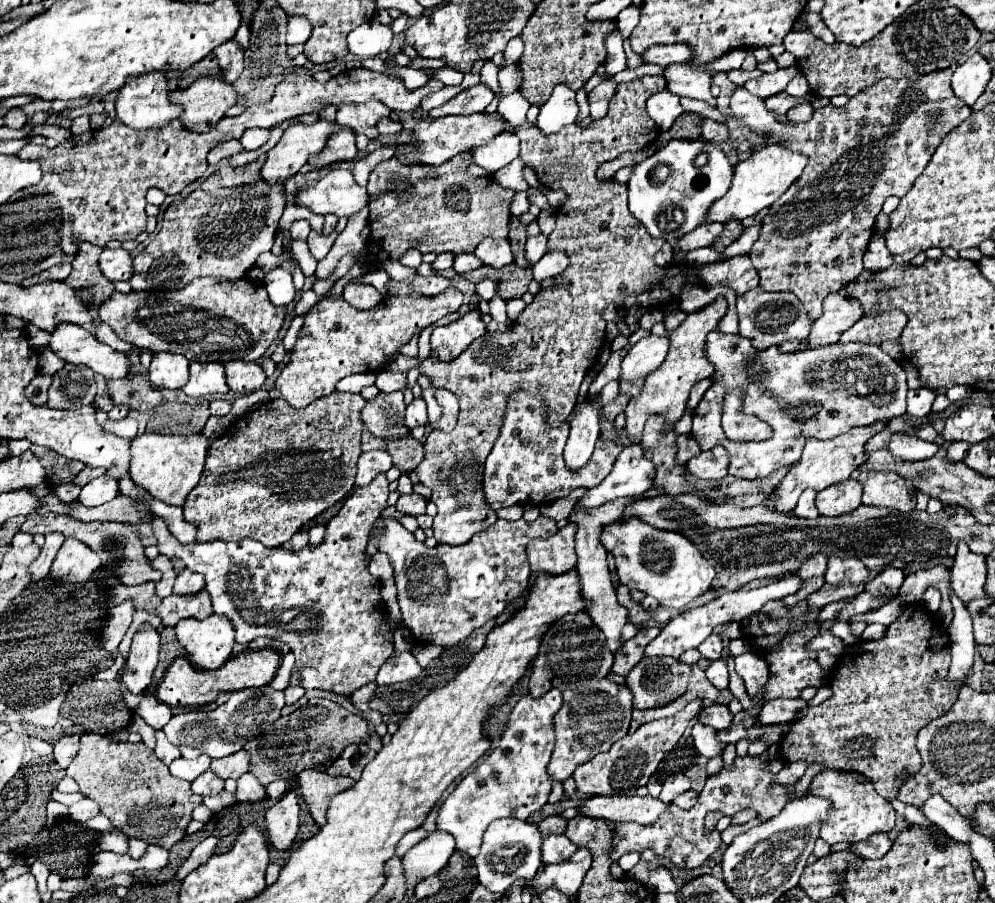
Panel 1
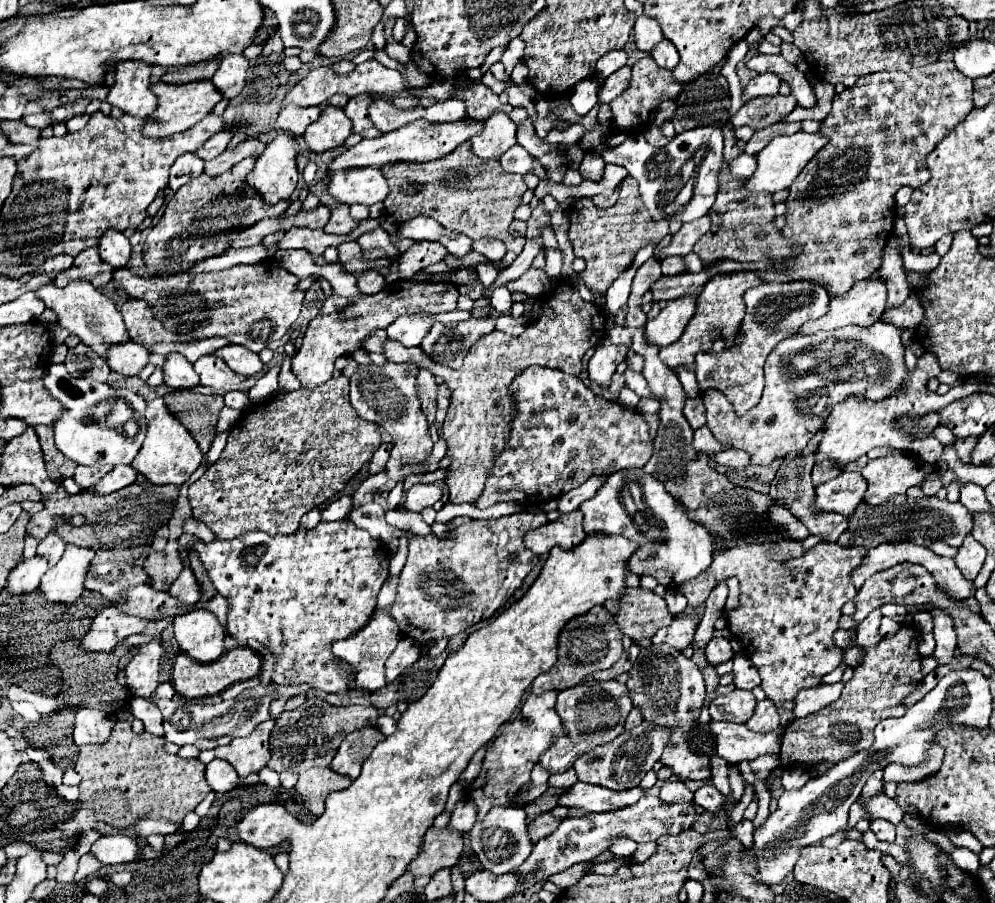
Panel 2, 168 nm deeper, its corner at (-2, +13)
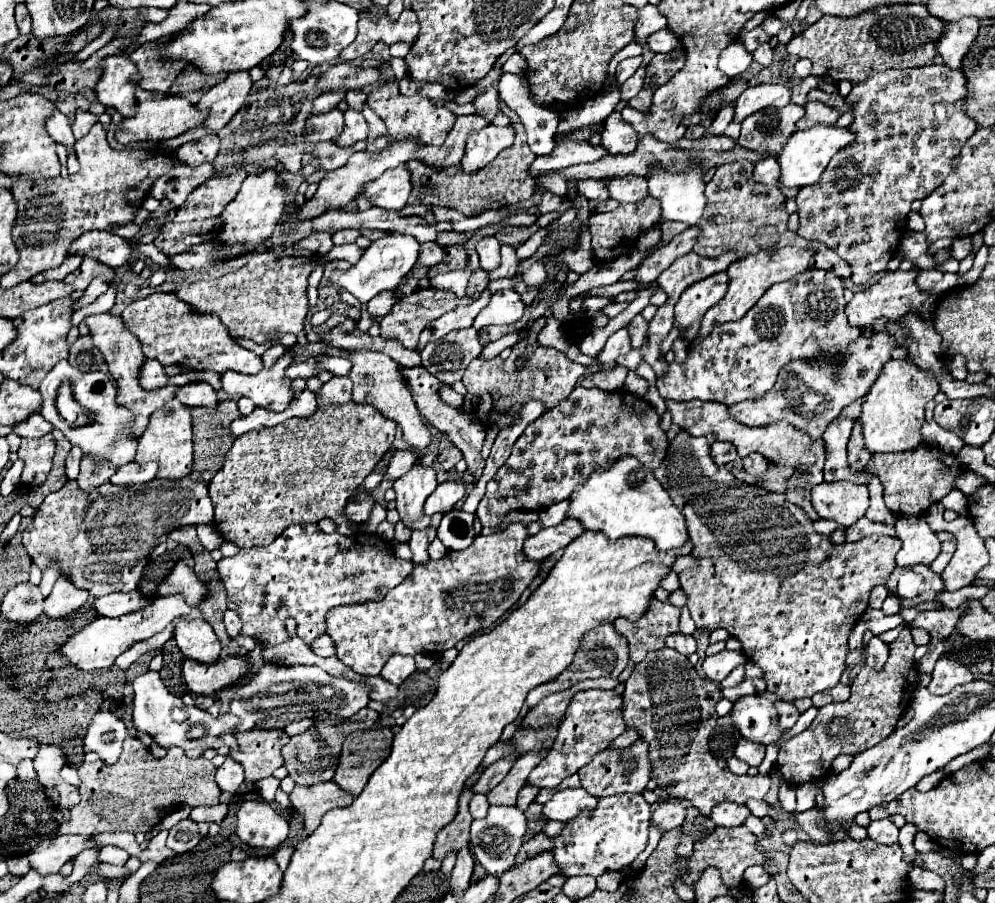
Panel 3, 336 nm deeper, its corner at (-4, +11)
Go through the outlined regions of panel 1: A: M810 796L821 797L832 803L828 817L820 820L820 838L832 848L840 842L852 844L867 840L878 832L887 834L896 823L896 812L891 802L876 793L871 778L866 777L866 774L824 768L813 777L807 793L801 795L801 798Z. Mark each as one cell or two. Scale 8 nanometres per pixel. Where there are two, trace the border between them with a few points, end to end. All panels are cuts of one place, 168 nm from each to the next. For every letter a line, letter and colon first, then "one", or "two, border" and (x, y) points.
A: one

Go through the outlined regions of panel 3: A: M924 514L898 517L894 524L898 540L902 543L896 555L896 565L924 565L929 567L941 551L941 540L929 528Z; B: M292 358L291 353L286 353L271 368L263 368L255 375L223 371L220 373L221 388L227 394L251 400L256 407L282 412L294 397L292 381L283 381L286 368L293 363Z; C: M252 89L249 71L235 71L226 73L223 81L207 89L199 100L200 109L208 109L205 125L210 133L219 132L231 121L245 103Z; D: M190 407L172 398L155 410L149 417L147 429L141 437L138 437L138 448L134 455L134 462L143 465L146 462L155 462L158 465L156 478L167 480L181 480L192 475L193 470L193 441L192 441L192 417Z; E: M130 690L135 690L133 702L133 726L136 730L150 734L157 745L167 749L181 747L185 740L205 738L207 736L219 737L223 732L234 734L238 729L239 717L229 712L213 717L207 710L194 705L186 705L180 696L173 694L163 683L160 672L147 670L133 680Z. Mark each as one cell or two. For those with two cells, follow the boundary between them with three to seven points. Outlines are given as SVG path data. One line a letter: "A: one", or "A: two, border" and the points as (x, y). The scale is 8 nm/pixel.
A: one
B: one
C: one
D: one
E: one

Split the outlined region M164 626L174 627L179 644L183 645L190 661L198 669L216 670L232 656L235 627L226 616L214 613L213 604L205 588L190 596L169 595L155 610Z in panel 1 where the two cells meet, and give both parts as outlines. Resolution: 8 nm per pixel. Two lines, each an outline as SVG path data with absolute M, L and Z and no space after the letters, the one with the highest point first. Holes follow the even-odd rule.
M205 588L190 596L169 595L161 600L155 610L164 626L174 627L179 621L192 618L195 620L207 619L213 615L213 604Z
M213 613L203 620L186 618L174 625L177 640L198 669L216 670L232 656L235 627L226 616Z

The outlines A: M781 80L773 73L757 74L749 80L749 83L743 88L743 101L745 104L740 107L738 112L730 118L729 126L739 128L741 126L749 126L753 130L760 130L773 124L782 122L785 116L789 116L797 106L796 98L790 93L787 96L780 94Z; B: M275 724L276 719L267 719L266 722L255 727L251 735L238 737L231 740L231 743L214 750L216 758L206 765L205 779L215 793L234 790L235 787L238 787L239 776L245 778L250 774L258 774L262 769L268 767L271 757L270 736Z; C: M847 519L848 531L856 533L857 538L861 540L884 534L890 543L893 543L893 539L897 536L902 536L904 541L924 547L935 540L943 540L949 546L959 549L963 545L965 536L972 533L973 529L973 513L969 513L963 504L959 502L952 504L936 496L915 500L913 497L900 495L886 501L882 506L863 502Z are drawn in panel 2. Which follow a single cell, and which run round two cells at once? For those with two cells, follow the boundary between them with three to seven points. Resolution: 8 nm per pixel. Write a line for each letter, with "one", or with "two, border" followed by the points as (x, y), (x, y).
A: two, border (779, 94), (753, 97), (745, 103)
B: two, border (216, 757), (224, 759), (236, 771), (238, 776)
C: one

